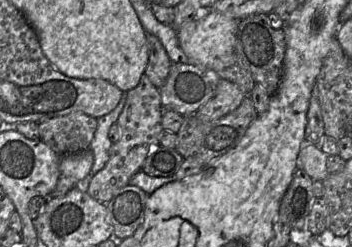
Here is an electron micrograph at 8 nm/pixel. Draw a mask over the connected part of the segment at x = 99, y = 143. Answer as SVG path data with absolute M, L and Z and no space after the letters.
M123 92L119 104L110 113L97 118L97 129L89 146L94 156L94 162L89 176L93 177L96 173L101 171L109 160L110 149L113 144L108 136L109 129L113 124L117 123L118 117L124 108L125 101L126 93Z

